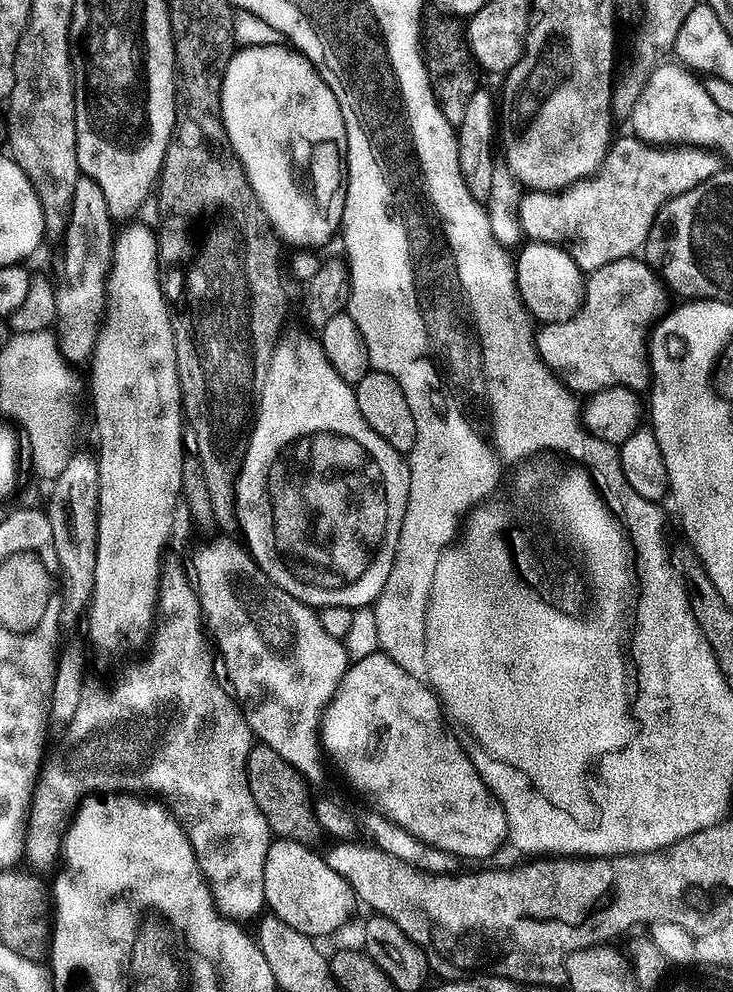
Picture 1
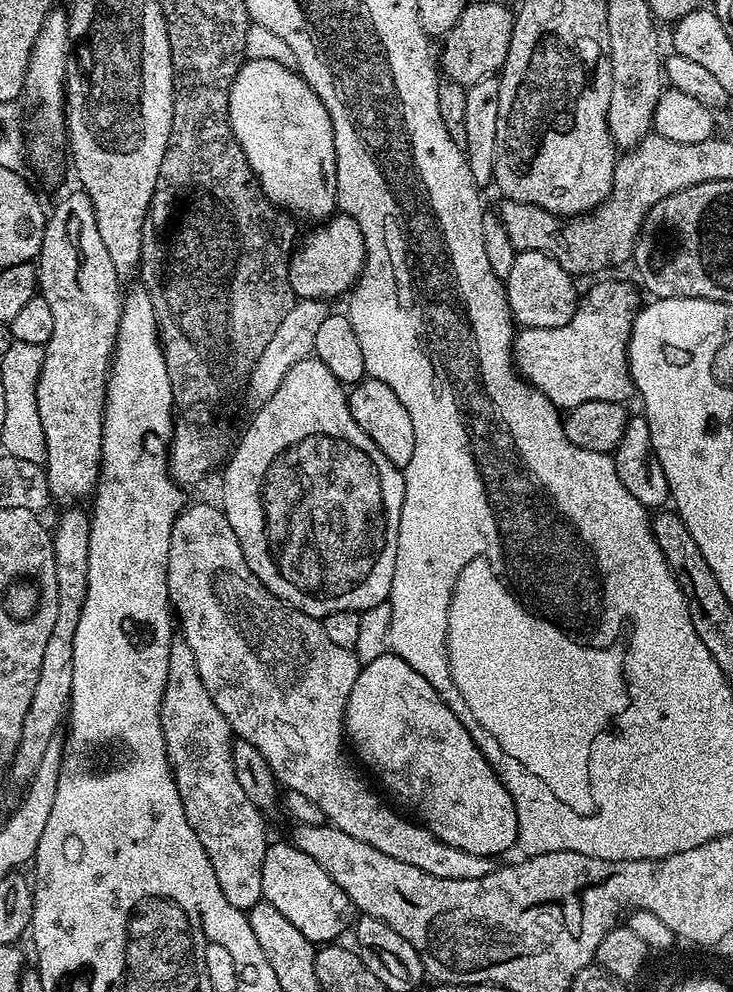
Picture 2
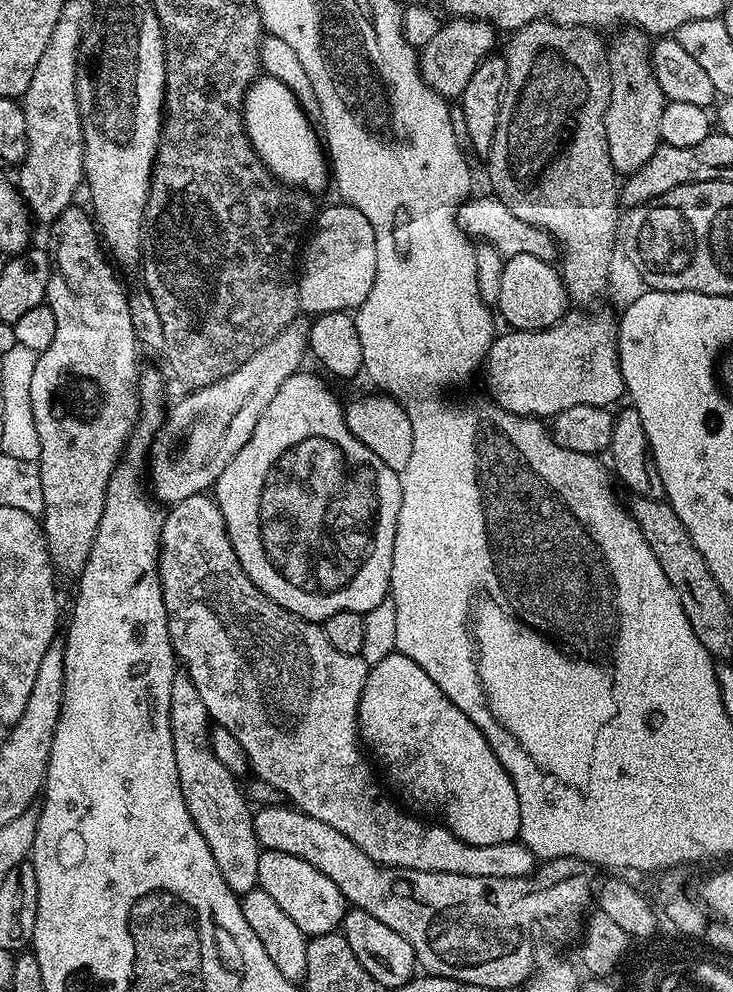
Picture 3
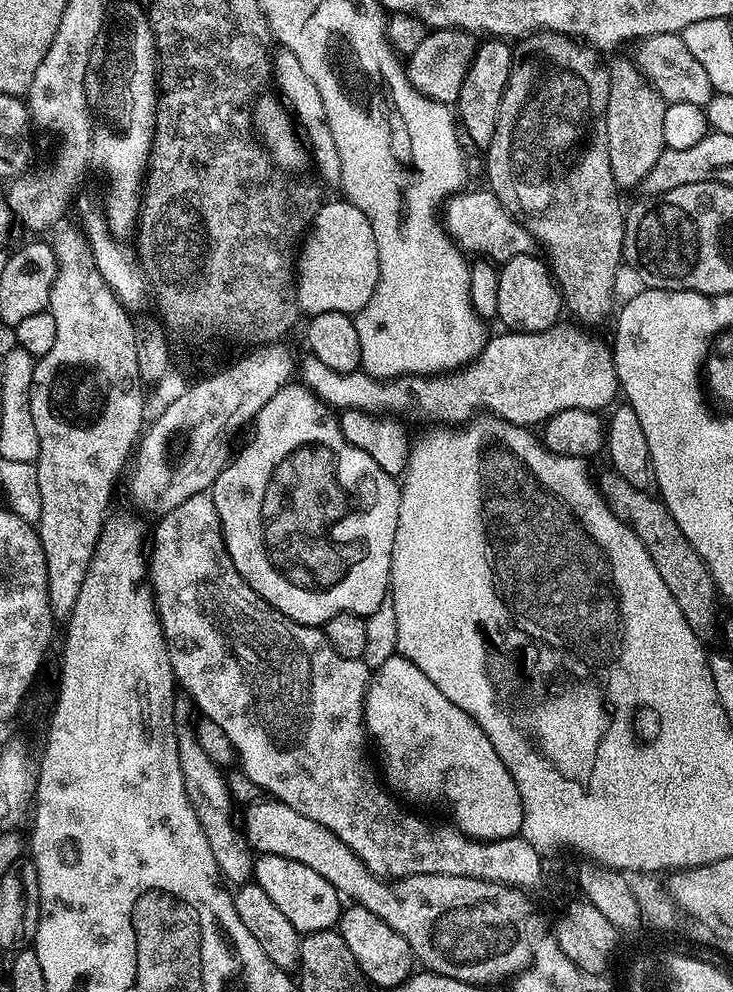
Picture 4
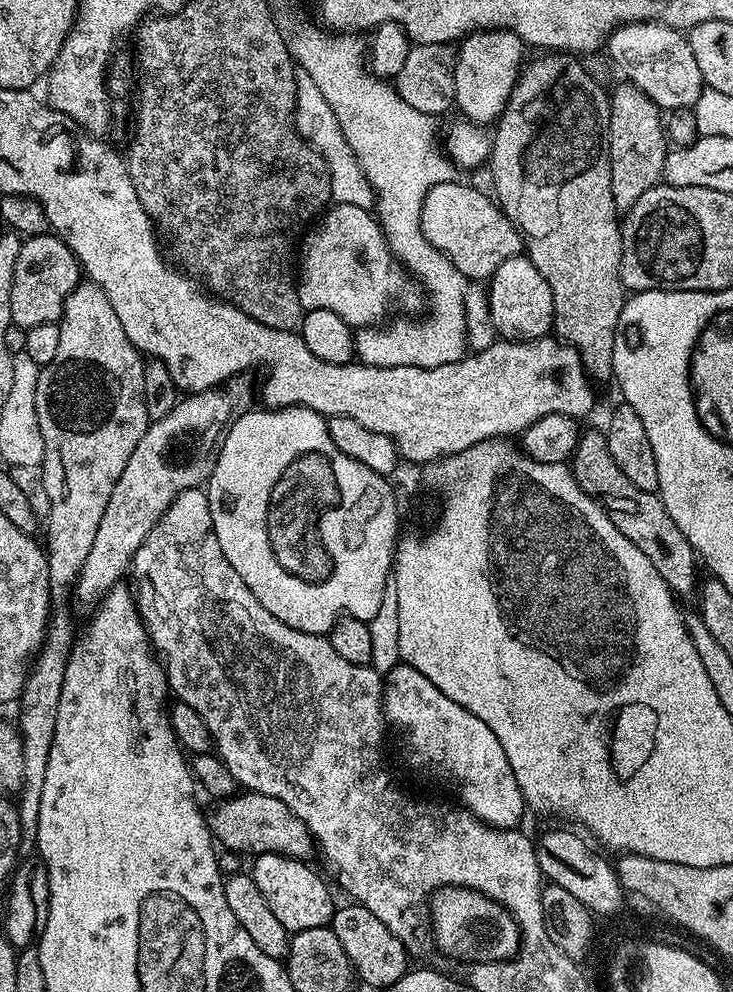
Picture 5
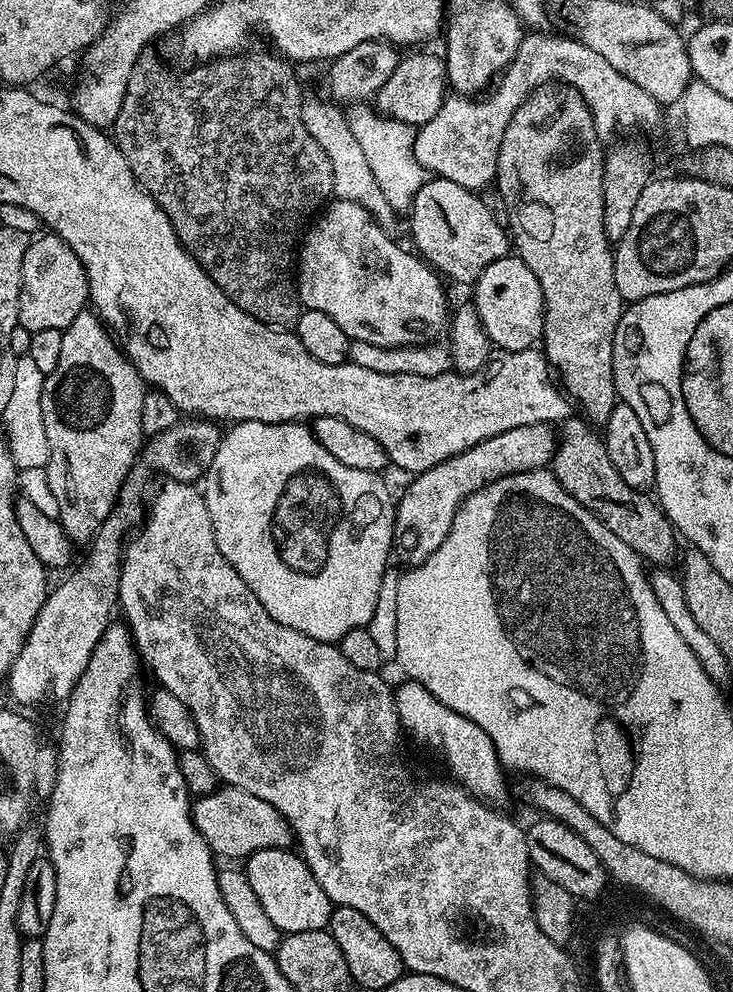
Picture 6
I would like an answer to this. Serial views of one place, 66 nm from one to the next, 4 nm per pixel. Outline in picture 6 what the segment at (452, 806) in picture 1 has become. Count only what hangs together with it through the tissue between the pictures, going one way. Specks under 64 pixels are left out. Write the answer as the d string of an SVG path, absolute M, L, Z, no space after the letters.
M405 679L404 684L395 685L394 699L396 702L396 713L400 719L401 729L408 732L416 740L421 740L428 748L433 748L436 752L444 755L444 760L448 763L448 768L453 772L455 783L461 788L467 788L468 792L475 796L477 800L483 800L485 804L500 806L500 803L510 796L510 784L504 779L506 769L500 763L494 742L482 726L470 722L462 714L450 710L426 686L422 686L417 680Z

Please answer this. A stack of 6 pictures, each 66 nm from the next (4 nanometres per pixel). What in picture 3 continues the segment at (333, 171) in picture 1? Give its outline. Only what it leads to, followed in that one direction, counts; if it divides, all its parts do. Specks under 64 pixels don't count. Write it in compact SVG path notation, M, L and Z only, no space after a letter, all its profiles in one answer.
M264 74L252 81L244 95L244 129L260 161L279 183L317 194L330 184L330 164L321 137L312 129L309 113L278 78Z

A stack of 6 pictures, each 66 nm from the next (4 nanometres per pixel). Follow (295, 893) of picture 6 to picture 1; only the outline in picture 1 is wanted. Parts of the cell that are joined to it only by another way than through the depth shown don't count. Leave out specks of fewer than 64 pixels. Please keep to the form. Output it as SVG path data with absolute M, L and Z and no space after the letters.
M273 839L266 854L264 871L264 902L271 915L282 918L286 926L294 926L302 934L313 938L336 932L358 908L356 895L340 874L330 870L323 855L297 840Z

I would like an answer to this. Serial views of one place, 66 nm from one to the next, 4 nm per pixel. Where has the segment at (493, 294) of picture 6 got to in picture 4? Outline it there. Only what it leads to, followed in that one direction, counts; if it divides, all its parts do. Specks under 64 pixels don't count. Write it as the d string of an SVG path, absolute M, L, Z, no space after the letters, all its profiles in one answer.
M539 255L515 256L503 261L498 278L498 310L496 315L505 329L514 332L541 332L557 327L562 313L562 297L556 281Z

